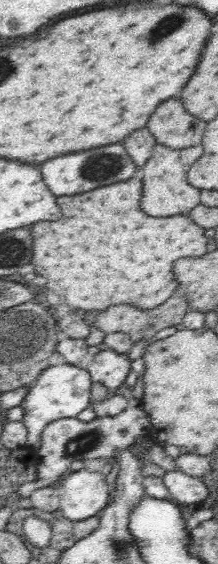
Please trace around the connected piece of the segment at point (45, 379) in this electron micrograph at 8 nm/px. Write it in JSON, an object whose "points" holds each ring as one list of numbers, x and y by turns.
{"points":[[65,363,46,367,39,378,35,379,21,404,24,408,22,422,28,431,27,445,35,448,40,447,41,434,49,422,57,419,75,418,80,412,90,408,90,404,93,402,91,398,93,383,89,371,77,367,77,365]]}

